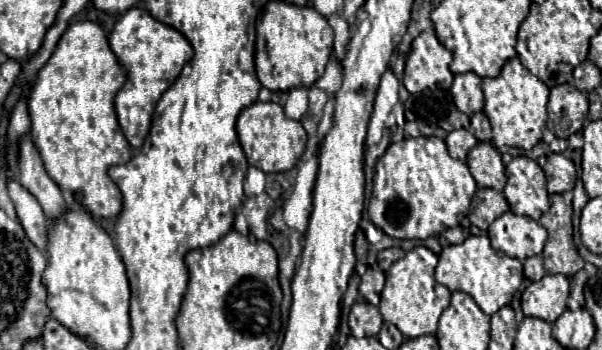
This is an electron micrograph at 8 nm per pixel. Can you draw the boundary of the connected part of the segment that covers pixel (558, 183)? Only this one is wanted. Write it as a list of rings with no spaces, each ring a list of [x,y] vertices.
[[[550,152],[546,156],[544,174],[548,180],[548,192],[550,194],[562,194],[562,192],[574,188],[576,168],[574,168],[574,162],[570,158],[566,158],[564,154]]]

